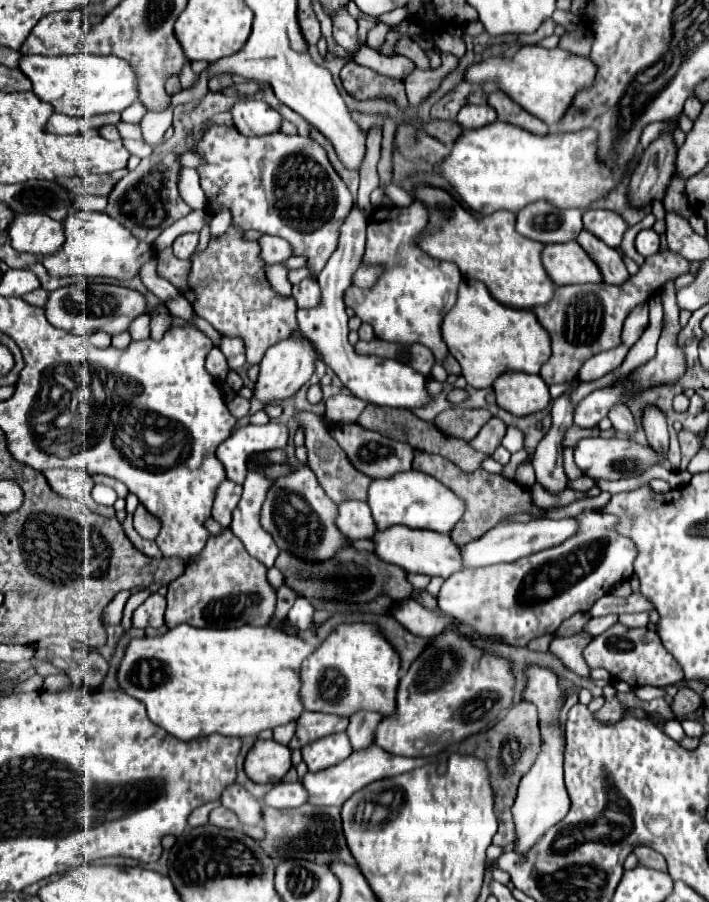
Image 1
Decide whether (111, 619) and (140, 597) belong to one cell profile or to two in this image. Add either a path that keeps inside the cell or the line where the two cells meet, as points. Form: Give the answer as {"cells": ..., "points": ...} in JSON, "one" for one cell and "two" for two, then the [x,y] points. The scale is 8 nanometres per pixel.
{"cells":"two","points":[[121,623],[123,617],[123,610],[131,594]]}

